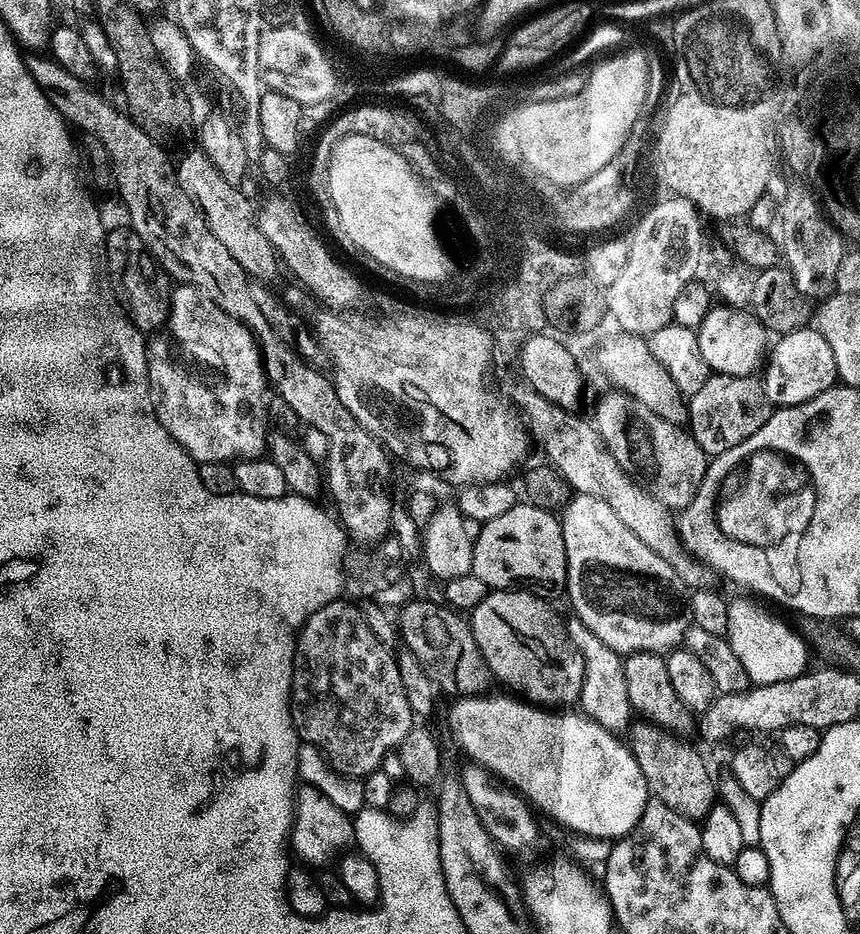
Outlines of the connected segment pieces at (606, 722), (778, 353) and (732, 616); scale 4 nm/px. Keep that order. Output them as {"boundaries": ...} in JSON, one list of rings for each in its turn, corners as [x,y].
{"boundaries":[[[[572,618],[566,624],[572,645],[582,654],[584,659],[584,682],[580,691],[578,708],[583,715],[594,721],[598,726],[613,734],[624,734],[629,731],[634,720],[630,706],[630,694],[626,694],[626,678],[624,677],[624,660],[612,652],[605,644],[600,644],[582,626],[582,622]]],[[[805,326],[793,332],[783,333],[776,345],[771,345],[763,365],[762,383],[768,401],[776,408],[798,406],[802,402],[810,402],[810,398],[818,398],[826,390],[837,387],[838,377],[834,354],[817,332],[815,327]]],[[[735,600],[728,605],[728,630],[726,633],[729,644],[742,662],[753,685],[786,682],[796,679],[809,667],[809,647],[804,638],[787,628],[778,620],[762,614],[758,609],[742,600]]]]}

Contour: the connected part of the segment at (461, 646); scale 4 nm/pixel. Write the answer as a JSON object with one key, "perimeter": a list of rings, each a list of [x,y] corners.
{"perimeter":[[[409,599],[399,609],[398,636],[403,647],[408,648],[421,664],[429,679],[439,691],[451,698],[483,697],[494,684],[492,671],[486,666],[474,642],[472,625],[461,613],[432,600]]]}

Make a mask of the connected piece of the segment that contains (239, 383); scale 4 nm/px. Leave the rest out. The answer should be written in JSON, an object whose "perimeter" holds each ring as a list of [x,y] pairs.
{"perimeter":[[[181,283],[172,289],[172,309],[168,315],[167,322],[164,323],[161,331],[155,333],[147,341],[146,347],[148,349],[148,386],[152,389],[152,403],[156,405],[156,417],[170,439],[178,442],[178,446],[182,446],[182,450],[191,460],[195,460],[197,465],[228,464],[229,462],[258,460],[265,455],[270,432],[269,418],[266,415],[270,399],[270,381],[266,375],[264,357],[260,346],[256,343],[255,336],[245,324],[238,322],[230,314],[226,314],[226,310],[222,310],[222,306],[214,303],[207,292],[193,288],[190,284]]]}

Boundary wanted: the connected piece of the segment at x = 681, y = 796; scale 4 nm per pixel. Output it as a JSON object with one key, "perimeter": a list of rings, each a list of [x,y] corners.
{"perimeter":[[[636,722],[627,733],[626,744],[631,748],[638,770],[642,770],[642,778],[646,778],[646,786],[655,799],[661,800],[670,810],[685,816],[687,820],[700,822],[710,814],[712,805],[718,800],[718,784],[708,773],[707,762],[686,745],[688,743],[677,742],[655,725]]]}

